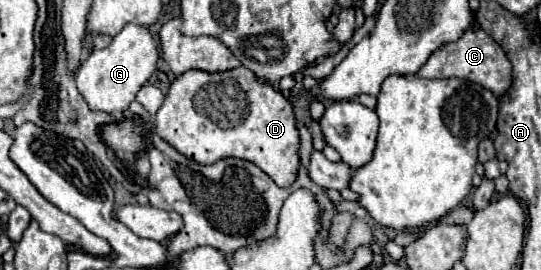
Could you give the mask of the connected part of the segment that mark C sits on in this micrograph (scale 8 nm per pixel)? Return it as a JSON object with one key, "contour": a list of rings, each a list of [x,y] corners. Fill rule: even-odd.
{"contour":[[[468,29],[458,41],[442,45],[438,51],[434,51],[430,55],[430,59],[426,61],[426,65],[416,75],[428,77],[428,79],[460,77],[460,79],[468,79],[472,83],[480,83],[482,87],[490,89],[494,95],[500,95],[510,87],[510,69],[512,69],[512,65],[506,59],[506,53],[490,35],[486,35],[482,29]]]}

